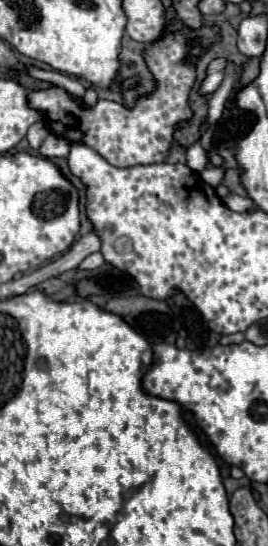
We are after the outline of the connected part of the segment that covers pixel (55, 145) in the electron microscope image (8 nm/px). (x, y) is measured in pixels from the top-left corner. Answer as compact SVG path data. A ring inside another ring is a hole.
M50 133L44 143L40 145L40 153L42 157L48 157L48 159L54 159L54 157L68 157L68 151L70 151L70 143L56 135L56 133Z

